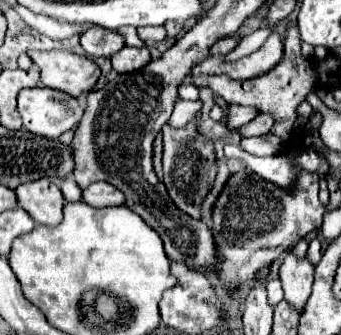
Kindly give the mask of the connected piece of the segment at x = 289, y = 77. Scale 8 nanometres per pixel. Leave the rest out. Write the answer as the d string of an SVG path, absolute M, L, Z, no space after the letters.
M293 20L287 22L283 46L285 46L285 50L283 50L281 62L277 64L277 68L273 68L273 72L267 72L265 76L259 76L255 80L245 80L245 82L231 80L229 76L201 76L201 78L193 76L193 84L211 88L211 90L215 90L215 94L221 94L225 100L229 100L233 104L251 106L257 112L271 114L275 118L273 134L277 134L283 140L289 140L291 128L297 120L297 106L305 100L305 96L309 92L313 92L317 88L317 76L313 74L313 70L309 70L307 60L301 56L301 38L297 34L297 24Z

